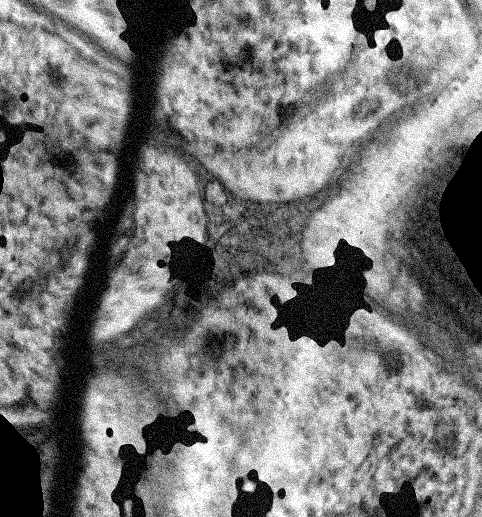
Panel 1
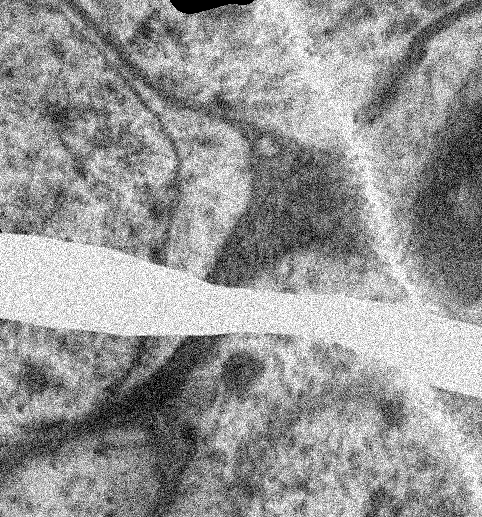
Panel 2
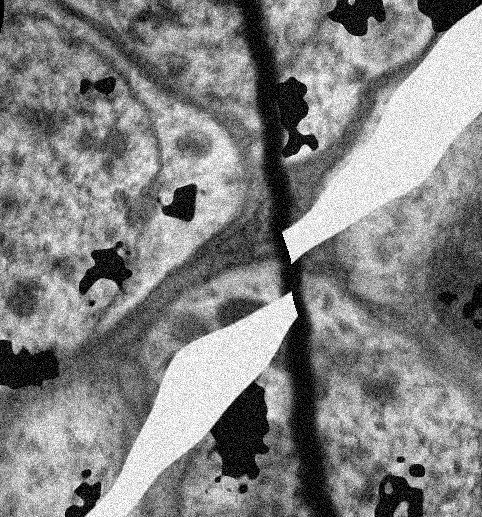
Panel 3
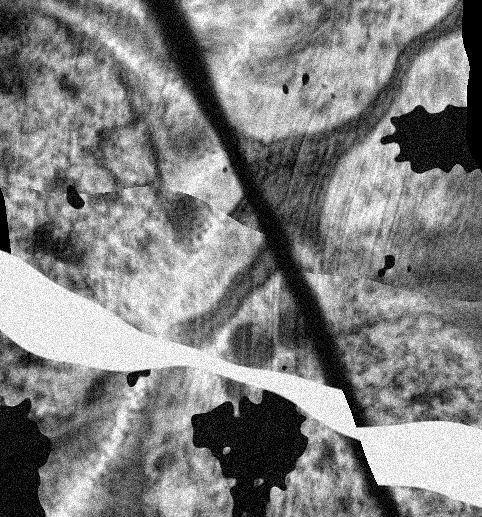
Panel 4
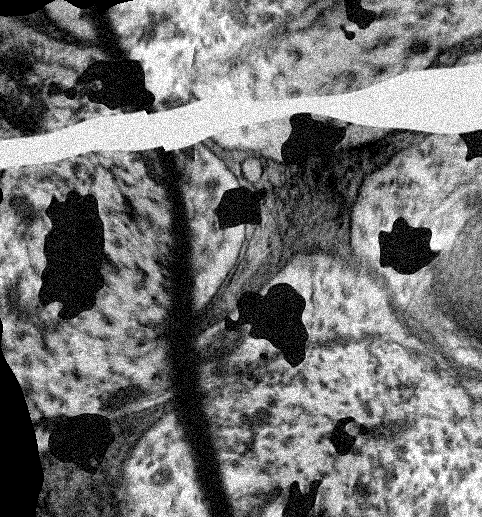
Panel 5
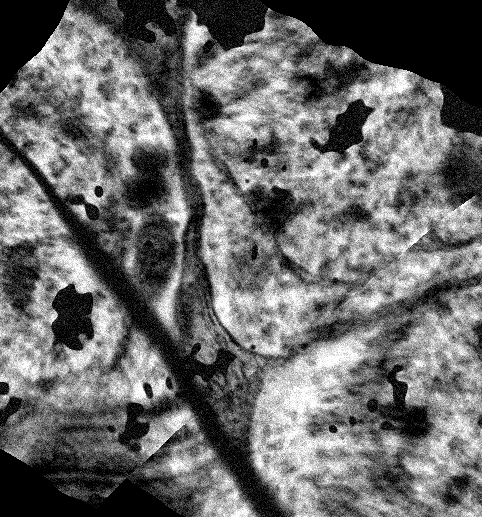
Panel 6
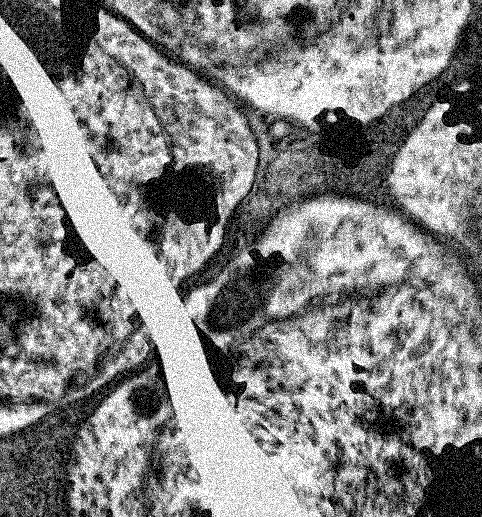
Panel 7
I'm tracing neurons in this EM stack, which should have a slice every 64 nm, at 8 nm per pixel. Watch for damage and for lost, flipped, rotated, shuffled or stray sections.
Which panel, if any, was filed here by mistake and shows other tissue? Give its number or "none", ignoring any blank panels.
none

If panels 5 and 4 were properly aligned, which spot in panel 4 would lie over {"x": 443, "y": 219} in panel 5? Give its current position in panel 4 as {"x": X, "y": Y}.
{"x": 438, "y": 205}

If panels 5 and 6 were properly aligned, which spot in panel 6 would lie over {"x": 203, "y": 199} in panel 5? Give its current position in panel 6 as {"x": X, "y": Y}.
{"x": 265, "y": 316}

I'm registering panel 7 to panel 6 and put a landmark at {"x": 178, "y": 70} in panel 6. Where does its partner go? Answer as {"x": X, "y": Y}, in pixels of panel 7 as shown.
{"x": 58, "y": 412}

